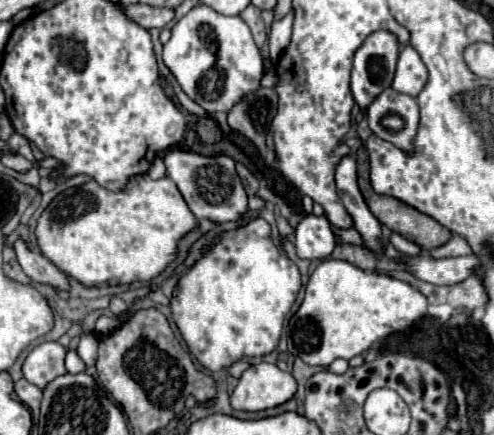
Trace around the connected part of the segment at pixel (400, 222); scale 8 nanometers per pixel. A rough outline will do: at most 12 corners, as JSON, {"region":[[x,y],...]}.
{"region":[[364,147],[356,153],[358,185],[382,225],[422,249],[452,237],[430,215],[370,187]]}

